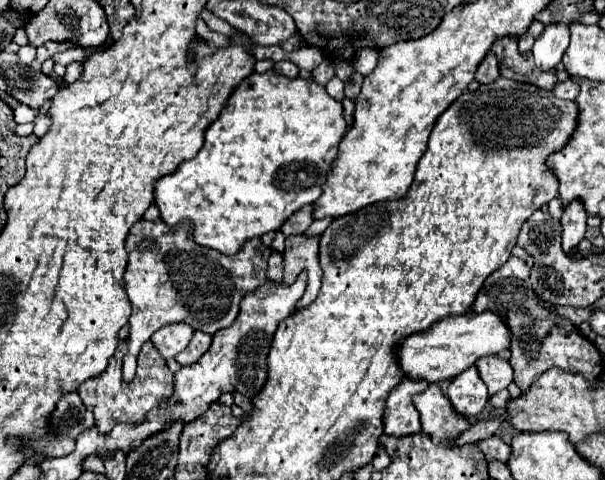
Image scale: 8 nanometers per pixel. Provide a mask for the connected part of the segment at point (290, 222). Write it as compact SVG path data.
M306 204L302 206L300 210L296 210L282 226L280 226L280 232L284 236L292 236L292 234L304 234L306 228L312 224L312 204Z

